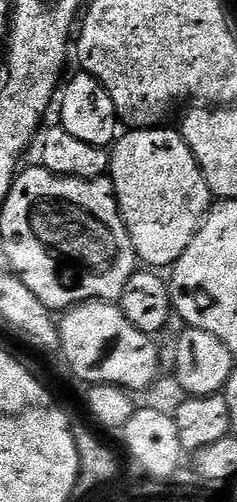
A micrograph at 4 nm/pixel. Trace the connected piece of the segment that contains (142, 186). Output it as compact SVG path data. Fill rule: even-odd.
M130 129L125 132L129 134L122 133L109 150L107 176L113 181L123 224L127 224L127 232L131 236L131 244L138 259L149 268L161 268L157 266L172 268L179 260L179 256L183 256L183 252L187 250L187 244L191 244L197 229L201 227L211 209L209 185L191 148L182 140L176 129L165 129Z

